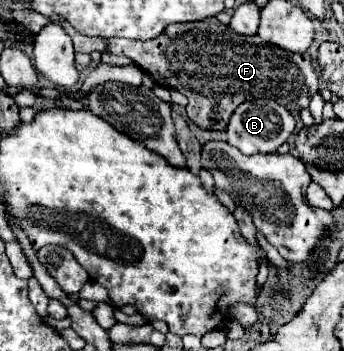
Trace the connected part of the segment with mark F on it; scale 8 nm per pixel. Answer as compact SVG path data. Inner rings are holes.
M208 17L196 23L176 23L168 25L162 35L150 41L139 41L113 37L107 40L108 53L130 57L142 71L146 71L158 85L178 89L186 95L190 103L190 121L194 121L200 129L222 131L226 129L234 109L250 99L274 99L284 105L288 111L306 109L312 95L318 91L318 75L312 65L312 57L308 53L290 53L276 45L264 43L258 35L246 37L234 33L228 25L222 25L216 17Z

